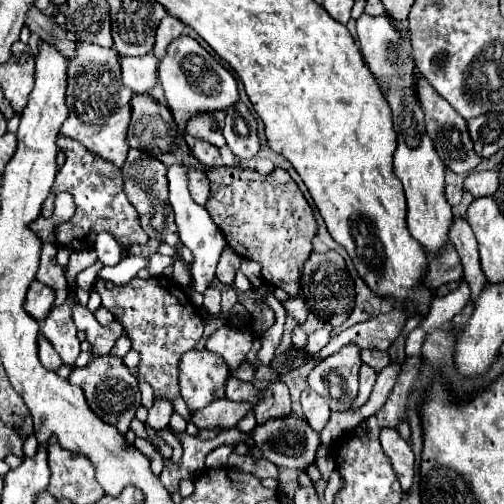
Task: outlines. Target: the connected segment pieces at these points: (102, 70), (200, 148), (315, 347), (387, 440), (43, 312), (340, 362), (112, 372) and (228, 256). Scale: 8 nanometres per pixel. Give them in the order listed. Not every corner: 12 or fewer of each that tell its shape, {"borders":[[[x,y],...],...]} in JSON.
{"borders":[[[76,42],[62,136],[124,164],[132,92],[112,48]],[[196,140],[192,154],[204,166],[222,166],[220,152],[210,142]],[[326,330],[308,336],[304,352],[308,356],[320,352],[328,342]],[[382,428],[380,442],[402,490],[414,480],[414,454],[396,428]],[[34,280],[26,294],[26,312],[38,322],[54,306],[54,290]],[[344,346],[308,374],[330,410],[358,396],[360,348]],[[110,354],[74,368],[90,410],[122,434],[140,406],[136,376]],[[226,248],[216,268],[216,278],[224,286],[234,284],[242,258]]]}

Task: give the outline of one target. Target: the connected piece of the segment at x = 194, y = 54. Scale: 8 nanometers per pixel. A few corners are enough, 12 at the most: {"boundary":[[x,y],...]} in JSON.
{"boundary":[[190,36],[158,78],[180,130],[238,100],[234,76]]}

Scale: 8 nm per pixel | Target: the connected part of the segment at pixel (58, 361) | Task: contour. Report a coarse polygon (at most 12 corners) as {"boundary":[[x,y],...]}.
{"boundary":[[42,336],[38,356],[48,370],[58,370],[62,358]]}

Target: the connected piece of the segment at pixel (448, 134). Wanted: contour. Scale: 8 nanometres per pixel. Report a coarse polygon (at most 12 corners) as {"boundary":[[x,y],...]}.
{"boundary":[[422,76],[418,98],[442,162],[456,174],[482,158],[466,120]]}

